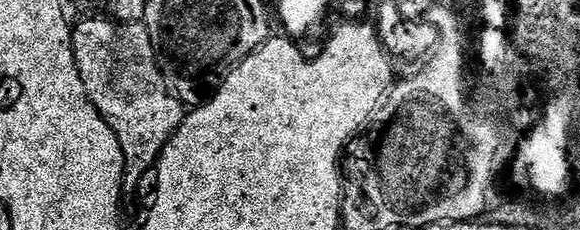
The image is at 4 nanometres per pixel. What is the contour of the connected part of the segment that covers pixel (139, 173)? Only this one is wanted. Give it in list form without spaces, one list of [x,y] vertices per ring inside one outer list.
[[[90,17],[73,26],[72,51],[76,55],[76,67],[80,71],[80,79],[84,79],[84,91],[88,91],[88,99],[100,111],[100,115],[112,127],[116,139],[120,143],[120,151],[124,151],[126,174],[122,176],[123,194],[130,195],[138,189],[138,184],[146,177],[146,172],[153,170],[158,164],[158,156],[164,147],[174,138],[174,132],[181,127],[184,106],[173,93],[158,66],[158,56],[152,47],[152,35],[148,35],[148,27],[141,25],[120,25],[113,19]]]

